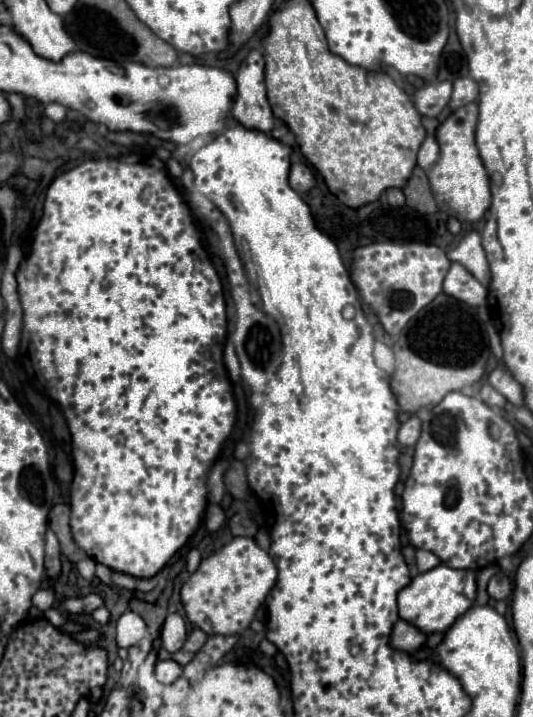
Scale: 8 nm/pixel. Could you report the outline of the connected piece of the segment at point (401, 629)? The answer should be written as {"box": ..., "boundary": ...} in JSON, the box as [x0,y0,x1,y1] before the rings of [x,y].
{"box":[391,619,425,653],"boundary":[[[399,619],[399,621],[393,625],[393,629],[391,629],[391,647],[393,647],[393,649],[411,653],[411,651],[415,651],[417,647],[421,647],[423,643],[425,643],[425,635],[423,635],[417,627],[405,623],[403,619]]]}

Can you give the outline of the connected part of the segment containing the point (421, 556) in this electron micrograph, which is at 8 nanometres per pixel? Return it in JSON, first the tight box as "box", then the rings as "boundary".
{"box":[415,549,441,571],"boundary":[[[417,549],[415,561],[417,561],[419,571],[429,571],[429,569],[433,569],[433,567],[437,567],[441,563],[431,551],[423,551],[423,549]]]}

